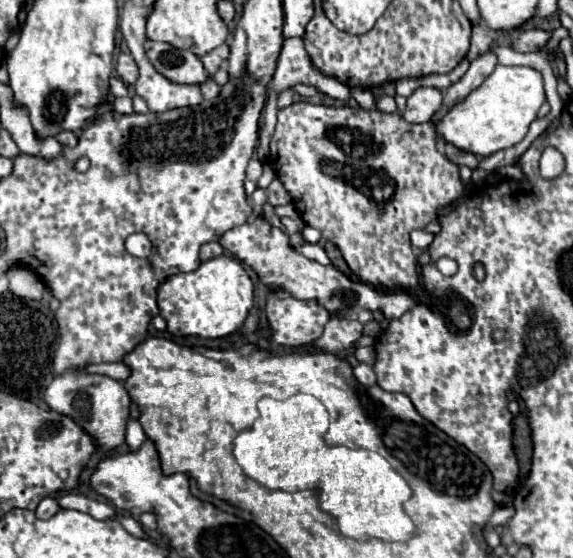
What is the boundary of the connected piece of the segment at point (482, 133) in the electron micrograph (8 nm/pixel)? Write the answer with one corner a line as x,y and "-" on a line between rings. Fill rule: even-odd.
498,64
494,72
462,102
454,104
434,124
434,128
448,144
454,144
458,150
470,152
474,156
490,156
498,150
518,144
526,136
530,122
536,120
538,108
544,102
544,82
538,70

